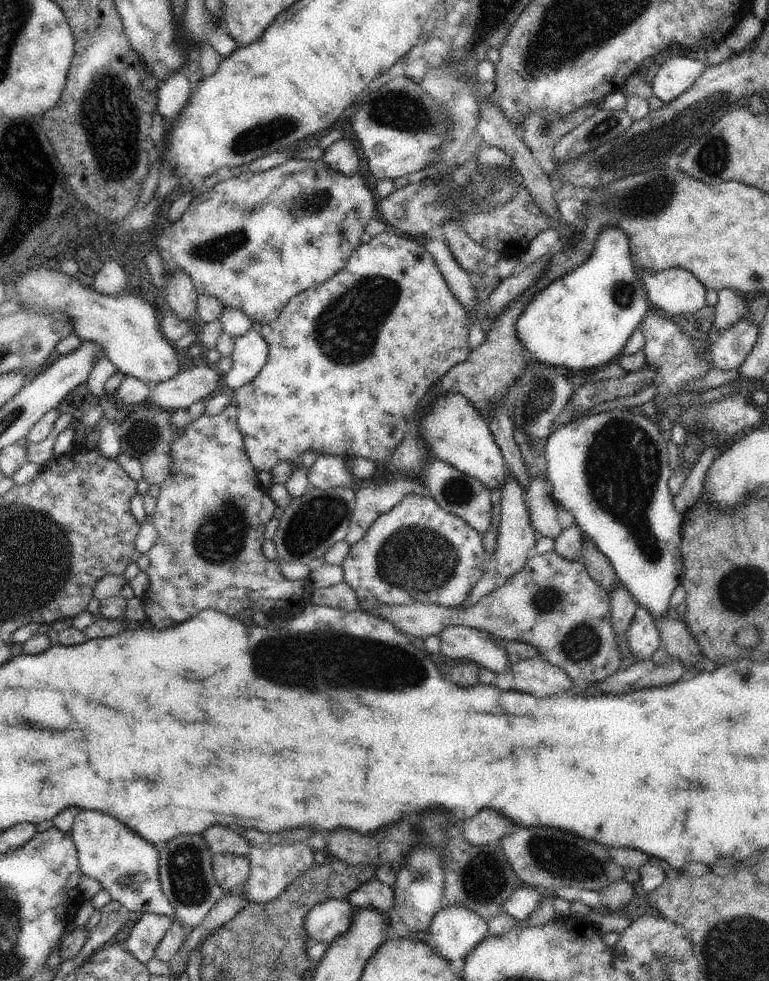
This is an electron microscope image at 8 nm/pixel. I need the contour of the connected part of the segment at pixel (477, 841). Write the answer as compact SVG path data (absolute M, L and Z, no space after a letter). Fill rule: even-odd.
M484 808L464 822L464 839L476 846L499 843L510 832L510 828L510 818L492 808Z

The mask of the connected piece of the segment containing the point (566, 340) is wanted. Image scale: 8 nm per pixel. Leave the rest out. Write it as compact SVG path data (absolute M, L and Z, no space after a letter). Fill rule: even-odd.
M608 225L599 232L595 240L591 255L580 266L538 291L519 314L519 320L515 324L516 334L533 361L582 372L596 370L598 366L601 368L610 364L610 360L618 354L622 354L632 332L653 311L646 287L633 266L629 238L624 230L616 225Z

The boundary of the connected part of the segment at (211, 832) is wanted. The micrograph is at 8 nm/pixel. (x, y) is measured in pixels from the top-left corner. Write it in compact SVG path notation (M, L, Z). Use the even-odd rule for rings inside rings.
M212 826L201 837L214 855L230 853L248 856L250 850L252 850L251 844L244 836L232 832L228 828L224 828L224 826Z

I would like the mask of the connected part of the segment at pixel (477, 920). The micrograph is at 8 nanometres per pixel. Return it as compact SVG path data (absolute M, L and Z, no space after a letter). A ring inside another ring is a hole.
M444 906L427 926L437 952L448 959L463 958L489 934L487 920L477 912L462 906Z

